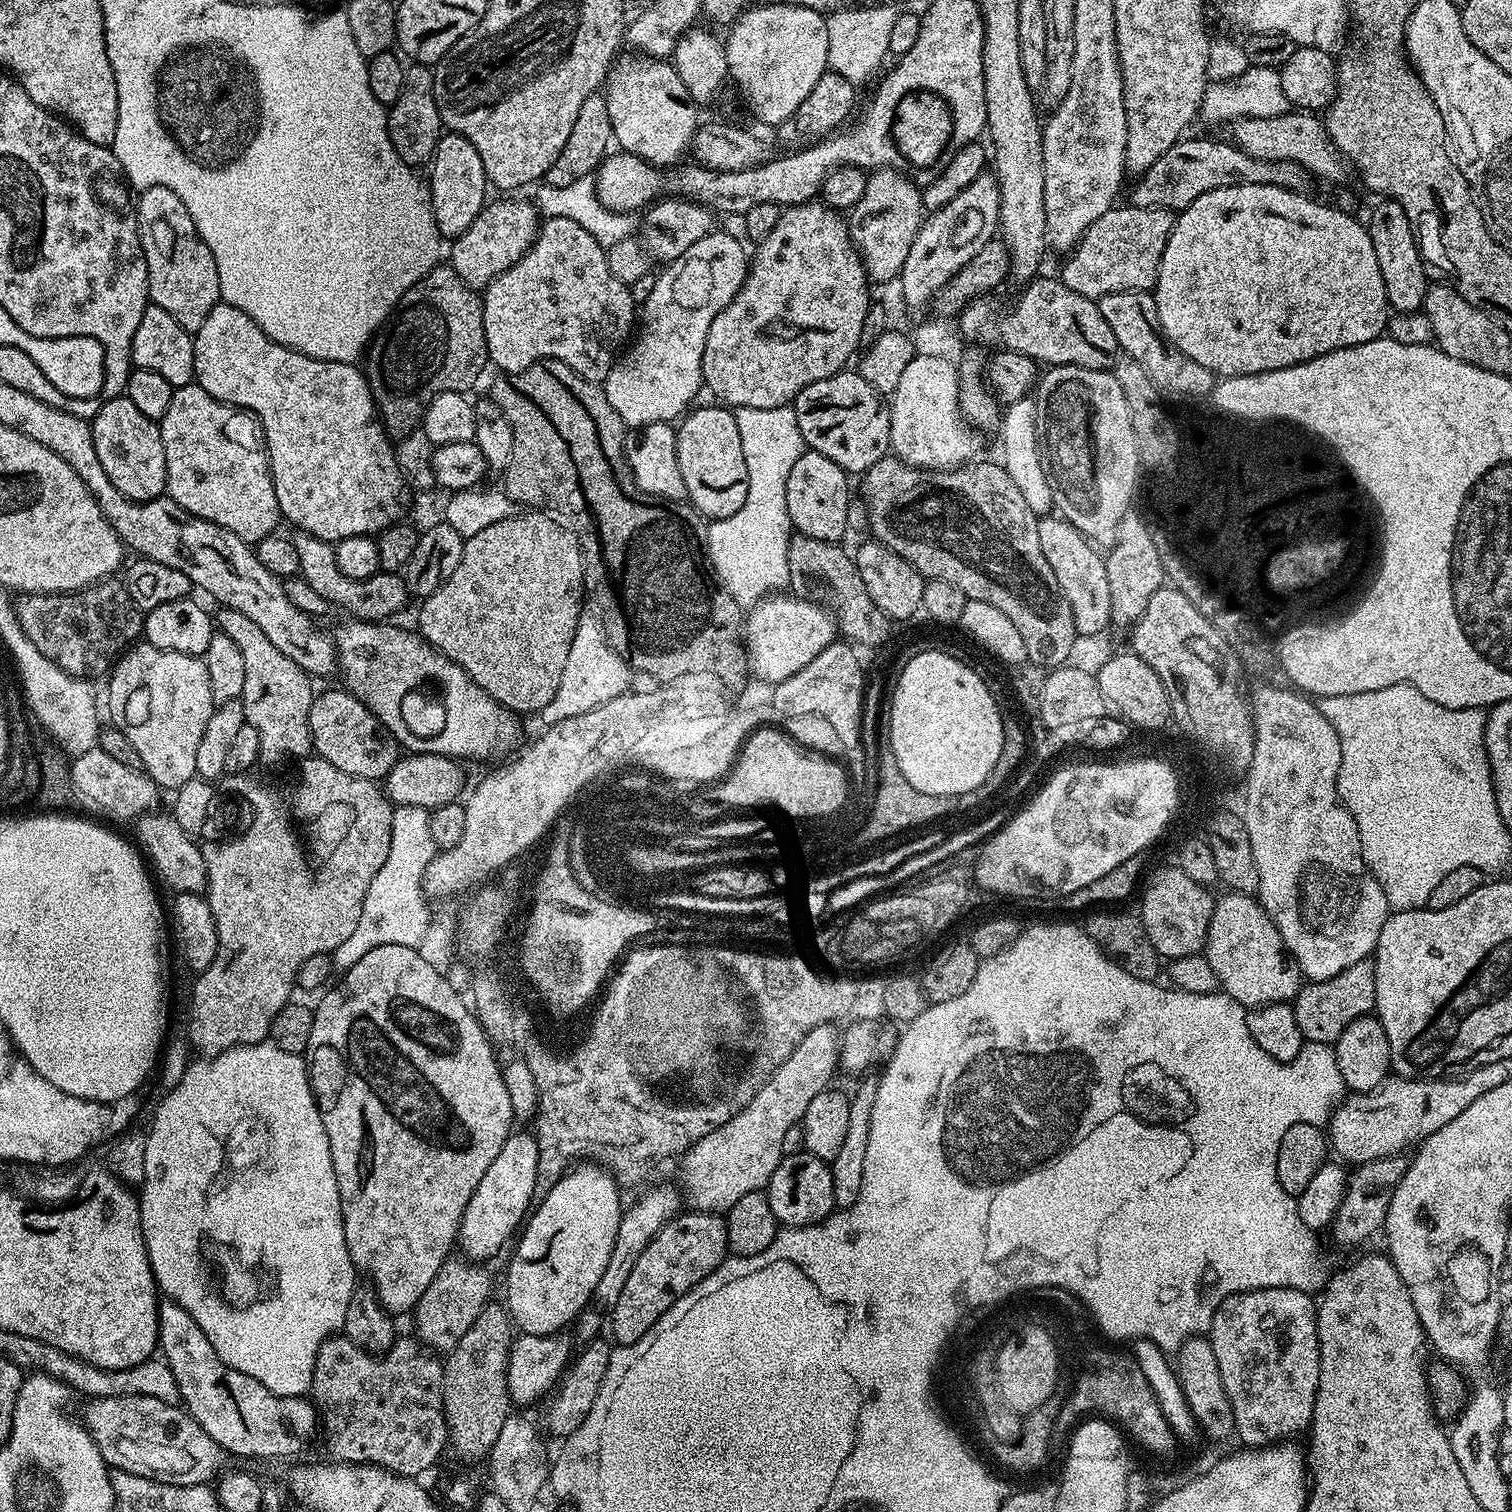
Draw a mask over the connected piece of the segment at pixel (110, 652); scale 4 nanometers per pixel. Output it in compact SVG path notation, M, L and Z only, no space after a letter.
M112 578L101 580L80 592L24 594L15 601L16 617L26 638L66 674L79 680L103 677L117 657L141 635L144 616L130 602L123 583L114 581Z

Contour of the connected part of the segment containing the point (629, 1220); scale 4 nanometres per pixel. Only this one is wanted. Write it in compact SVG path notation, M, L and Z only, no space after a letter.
M675 1183L673 1184L660 1184L657 1188L642 1193L629 1209L627 1207L621 1213L618 1235L614 1240L614 1249L613 1253L610 1254L609 1265L606 1266L601 1281L597 1283L592 1291L587 1309L584 1309L574 1322L574 1329L576 1328L574 1338L579 1345L583 1346L601 1335L601 1315L609 1315L614 1306L618 1304L619 1295L622 1294L623 1287L626 1286L626 1281L630 1278L635 1263L638 1262L638 1257L642 1255L642 1250L646 1250L646 1246L650 1246L650 1242L663 1230L664 1225L669 1220L681 1215L680 1200L682 1204L682 1192Z

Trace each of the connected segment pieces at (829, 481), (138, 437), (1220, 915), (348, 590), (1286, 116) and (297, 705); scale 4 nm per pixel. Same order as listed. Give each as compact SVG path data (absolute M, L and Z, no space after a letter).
M805 450L794 462L790 478L786 478L786 510L796 532L810 538L822 538L822 542L831 544L843 541L848 526L848 480L849 473L838 467L826 454Z
M127 394L105 400L90 420L94 434L94 450L102 470L106 470L110 482L122 490L131 500L157 500L165 495L168 486L166 474L166 450L162 446L162 434L157 421L146 418Z
M1229 891L1215 901L1208 939L1202 955L1218 974L1220 988L1246 1010L1267 1004L1287 1004L1295 1000L1302 987L1302 973L1295 960L1288 954L1288 947L1278 934L1278 926L1260 905L1256 896Z
M297 531L291 537L294 542L294 550L298 550L298 562L300 563L299 575L310 582L310 587L322 598L326 598L331 605L345 608L351 617L369 622L384 622L410 600L410 593L403 579L399 575L390 572L377 572L375 576L365 580L346 578L336 565L334 547L327 540L320 540L317 536L311 536L309 532Z
M1289 110L1281 116L1245 116L1231 125L1231 143L1246 154L1263 160L1289 160L1299 164L1305 173L1321 176L1324 180L1340 180L1346 161L1332 145L1323 119L1307 110Z
M223 606L214 612L214 624L219 632L226 634L234 646L242 653L246 679L242 686L240 700L244 706L244 719L254 730L258 730L260 746L259 763L280 764L291 756L304 758L313 751L312 735L308 729L310 706L314 695L313 677L298 666L298 662L286 658L270 638L242 610Z

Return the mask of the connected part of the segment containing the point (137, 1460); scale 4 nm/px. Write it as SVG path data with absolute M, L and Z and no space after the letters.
M102 1396L89 1399L85 1404L88 1405L84 1408L82 1423L94 1438L109 1469L138 1474L163 1484L194 1486L215 1481L225 1467L226 1454L218 1442L214 1442L214 1438L210 1438L210 1434L206 1434L206 1430L202 1430L202 1426L198 1426L198 1422L194 1422L194 1418L180 1404L158 1402L158 1398L145 1396Z

